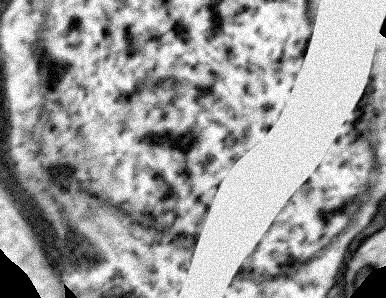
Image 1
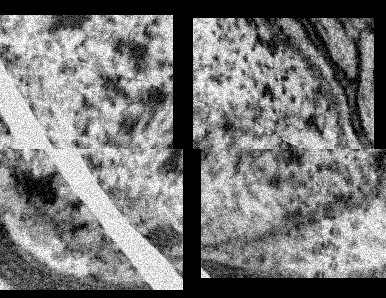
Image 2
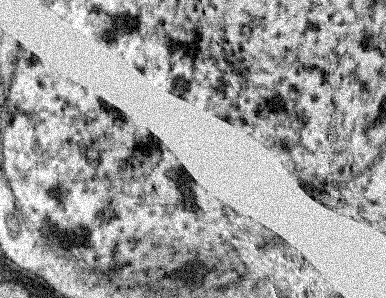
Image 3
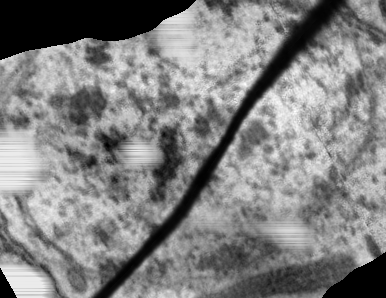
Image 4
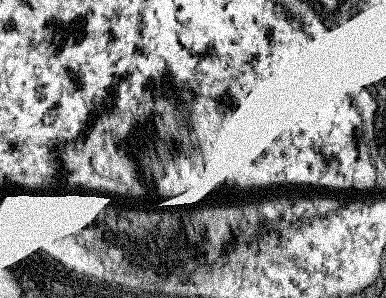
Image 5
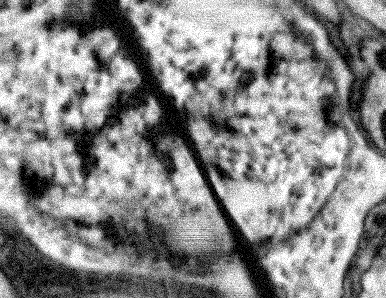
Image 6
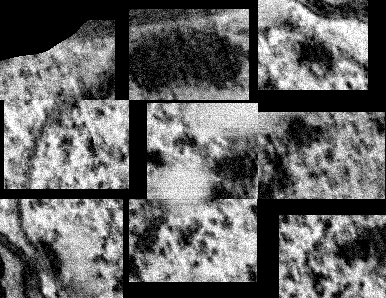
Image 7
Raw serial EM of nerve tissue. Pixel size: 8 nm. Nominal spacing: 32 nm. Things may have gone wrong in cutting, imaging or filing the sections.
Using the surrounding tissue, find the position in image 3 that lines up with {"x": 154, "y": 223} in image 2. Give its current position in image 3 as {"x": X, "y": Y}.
{"x": 184, "y": 255}

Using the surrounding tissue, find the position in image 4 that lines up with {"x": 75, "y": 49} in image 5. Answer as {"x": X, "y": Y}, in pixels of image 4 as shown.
{"x": 101, "y": 117}

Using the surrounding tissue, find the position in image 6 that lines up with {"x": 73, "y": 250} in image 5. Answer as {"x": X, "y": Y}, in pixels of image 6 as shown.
{"x": 77, "y": 250}

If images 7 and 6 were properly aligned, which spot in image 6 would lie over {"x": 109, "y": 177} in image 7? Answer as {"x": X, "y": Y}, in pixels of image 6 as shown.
{"x": 262, "y": 158}

